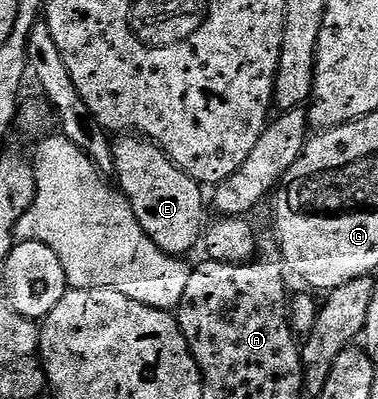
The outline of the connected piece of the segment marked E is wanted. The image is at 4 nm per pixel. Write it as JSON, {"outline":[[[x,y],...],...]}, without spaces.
{"outline":[[[122,135],[113,142],[114,172],[117,188],[130,200],[132,211],[146,234],[165,253],[186,255],[204,237],[202,221],[203,186],[188,176],[169,155],[141,135]]]}

